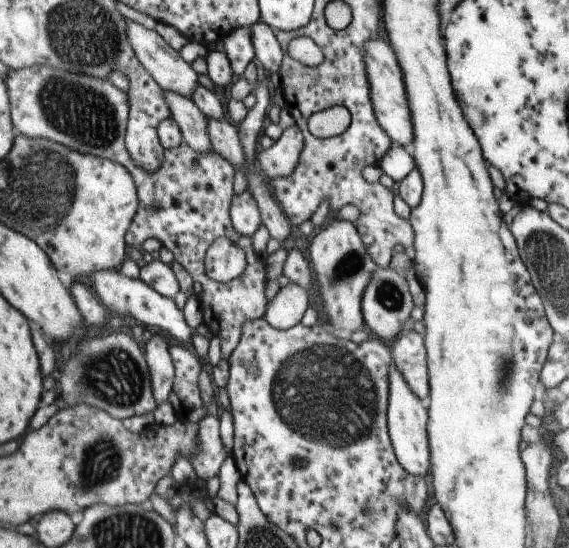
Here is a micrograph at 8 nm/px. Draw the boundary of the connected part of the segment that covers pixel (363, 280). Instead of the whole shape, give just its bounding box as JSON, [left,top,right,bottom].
[310,220,379,333]

